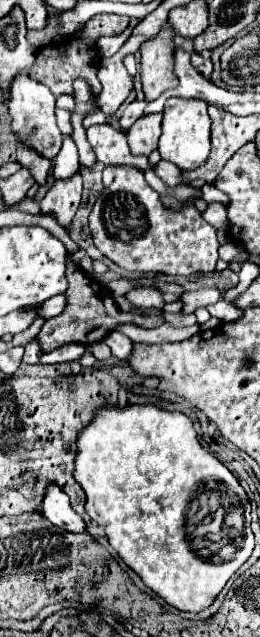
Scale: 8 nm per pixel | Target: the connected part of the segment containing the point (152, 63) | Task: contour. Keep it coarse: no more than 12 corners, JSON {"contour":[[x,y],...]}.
{"contour":[[173,28],[141,46],[145,100],[177,86]]}

